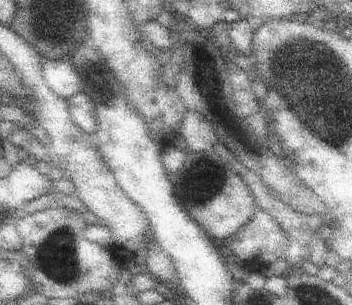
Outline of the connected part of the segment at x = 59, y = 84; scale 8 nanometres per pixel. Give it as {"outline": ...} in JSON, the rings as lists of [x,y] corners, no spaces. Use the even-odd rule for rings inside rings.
{"outline":[[[41,59],[41,73],[47,81],[47,85],[61,97],[71,99],[73,95],[83,91],[85,81],[79,77],[73,63],[67,61],[43,61]]]}

